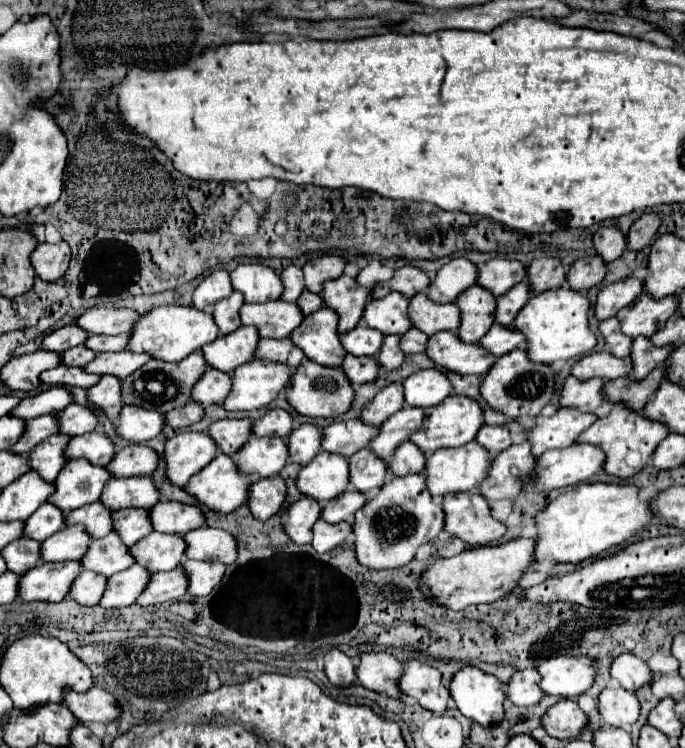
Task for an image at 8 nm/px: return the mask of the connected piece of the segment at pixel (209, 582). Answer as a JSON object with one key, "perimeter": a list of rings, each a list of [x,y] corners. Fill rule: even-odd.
{"perimeter":[[[184,560],[182,562],[186,572],[188,572],[188,592],[192,596],[208,596],[214,586],[224,578],[226,566],[220,562],[194,562],[194,560]]]}

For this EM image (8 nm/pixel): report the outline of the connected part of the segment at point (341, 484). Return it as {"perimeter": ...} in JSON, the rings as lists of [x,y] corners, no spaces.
{"perimeter":[[[322,450],[310,464],[306,464],[296,480],[296,486],[304,496],[310,496],[318,502],[328,502],[330,498],[338,498],[338,494],[344,494],[350,488],[350,464],[348,458],[342,458],[340,454],[326,454]]]}

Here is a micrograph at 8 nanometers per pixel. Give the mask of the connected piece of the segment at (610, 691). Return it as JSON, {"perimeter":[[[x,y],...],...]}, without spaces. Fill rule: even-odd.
{"perimeter":[[[604,688],[598,698],[598,710],[608,726],[630,726],[638,720],[640,704],[634,692],[624,688]]]}

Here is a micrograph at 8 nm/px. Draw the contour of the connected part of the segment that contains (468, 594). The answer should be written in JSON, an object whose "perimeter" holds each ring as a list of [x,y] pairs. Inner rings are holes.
{"perimeter":[[[518,538],[496,546],[468,548],[450,558],[436,558],[430,562],[422,574],[422,584],[452,610],[464,610],[472,604],[494,604],[496,600],[508,598],[516,588],[520,578],[534,564],[534,538]]]}

